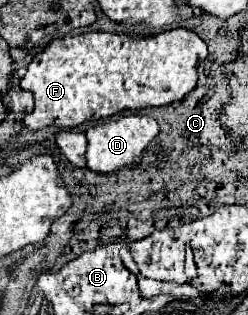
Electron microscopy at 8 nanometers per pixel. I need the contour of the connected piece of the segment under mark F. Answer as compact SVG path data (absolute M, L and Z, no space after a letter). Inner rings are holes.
M175 28L157 36L119 36L109 32L87 32L77 38L53 40L43 52L39 52L27 68L25 78L19 82L23 90L29 90L35 98L35 110L25 116L23 124L31 130L47 126L75 128L89 120L109 118L125 110L169 106L183 100L197 86L197 68L207 58L207 44L191 30Z

